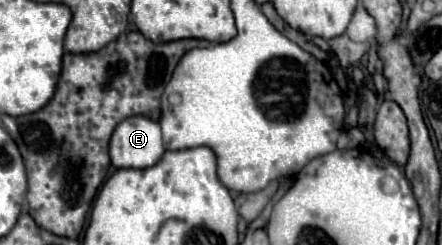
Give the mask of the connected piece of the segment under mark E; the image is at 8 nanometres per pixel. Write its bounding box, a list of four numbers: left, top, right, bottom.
[110,117,164,169]

